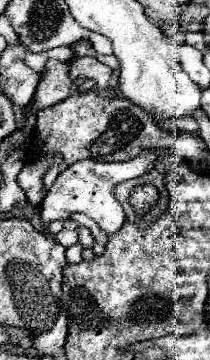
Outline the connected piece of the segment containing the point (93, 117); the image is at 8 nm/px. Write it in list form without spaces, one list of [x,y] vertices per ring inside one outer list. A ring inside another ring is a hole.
[[[89,89],[85,93],[77,91],[65,101],[37,113],[29,153],[21,173],[17,175],[17,183],[25,191],[27,199],[39,205],[45,197],[43,177],[57,155],[65,165],[73,165],[81,159],[129,161],[135,159],[143,149],[151,147],[173,147],[173,139],[153,121],[153,117],[143,107],[135,107],[125,97],[99,97],[95,89]]]

